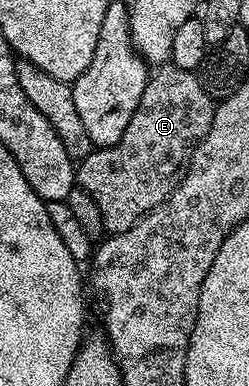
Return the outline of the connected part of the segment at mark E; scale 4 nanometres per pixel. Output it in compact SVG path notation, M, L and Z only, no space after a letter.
M167 63L147 76L144 95L120 143L95 148L76 165L77 188L96 199L107 234L128 231L144 214L166 201L182 180L191 152L212 127L215 104L215 98L204 91L197 72Z

